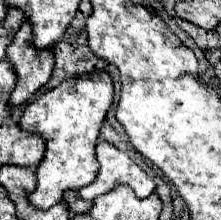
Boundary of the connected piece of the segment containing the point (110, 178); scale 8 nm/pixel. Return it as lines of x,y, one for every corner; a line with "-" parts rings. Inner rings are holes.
109,142
97,144
97,160
99,160
97,178
89,186
79,190
79,198
95,200
95,196
111,192
111,188
117,188
121,184
131,186
139,198
147,198
153,194
155,190
153,178
147,176
125,152
117,150

